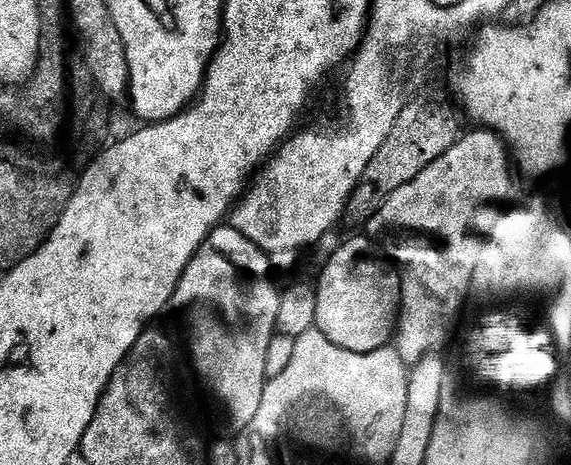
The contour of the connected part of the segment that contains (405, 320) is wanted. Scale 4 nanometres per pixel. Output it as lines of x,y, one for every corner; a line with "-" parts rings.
474,127
471,133
463,132
454,144
433,161
427,162
414,178
383,197
382,204
365,222
365,232
381,246
402,280
402,304
398,306
398,324
394,326
392,348
406,366
414,365
431,351
441,350
438,348
453,335
458,316
466,305
466,296
469,298
472,293
470,284
474,278
474,264
480,244
480,233
478,237
474,230
478,225
478,216
485,205
509,195
510,169
512,173
508,150
502,138
492,129

